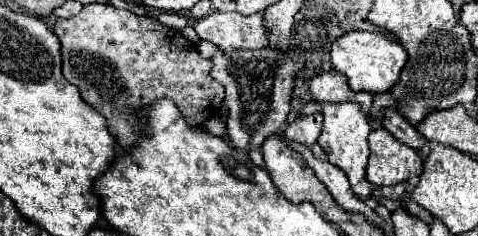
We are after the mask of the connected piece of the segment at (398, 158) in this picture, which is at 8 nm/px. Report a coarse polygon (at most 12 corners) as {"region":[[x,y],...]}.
{"region":[[386,129],[368,141],[366,179],[390,187],[422,175],[420,153]]}

